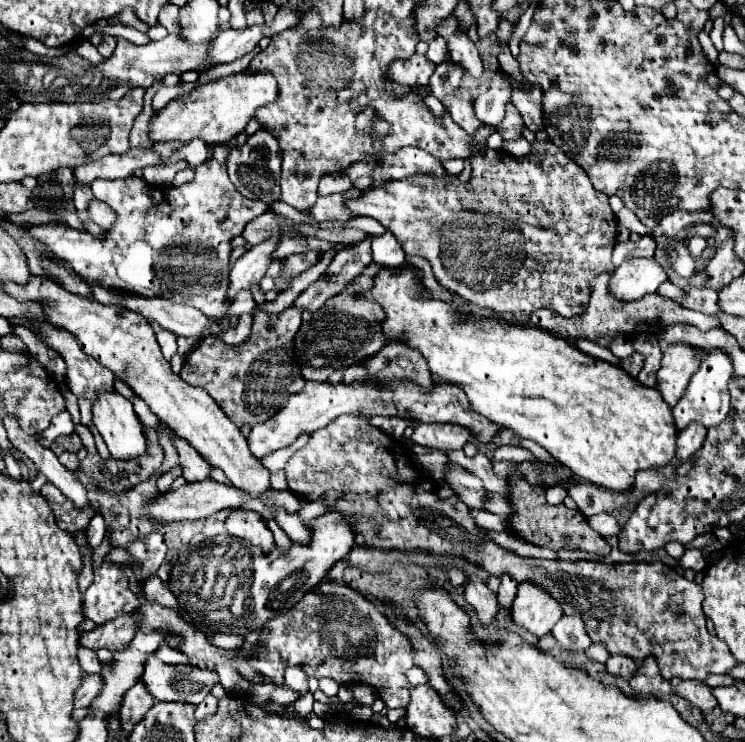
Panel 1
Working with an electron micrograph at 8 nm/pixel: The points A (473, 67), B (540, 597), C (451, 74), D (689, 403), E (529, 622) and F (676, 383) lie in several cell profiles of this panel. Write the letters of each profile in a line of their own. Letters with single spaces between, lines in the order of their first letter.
A
B E
C
D
F

